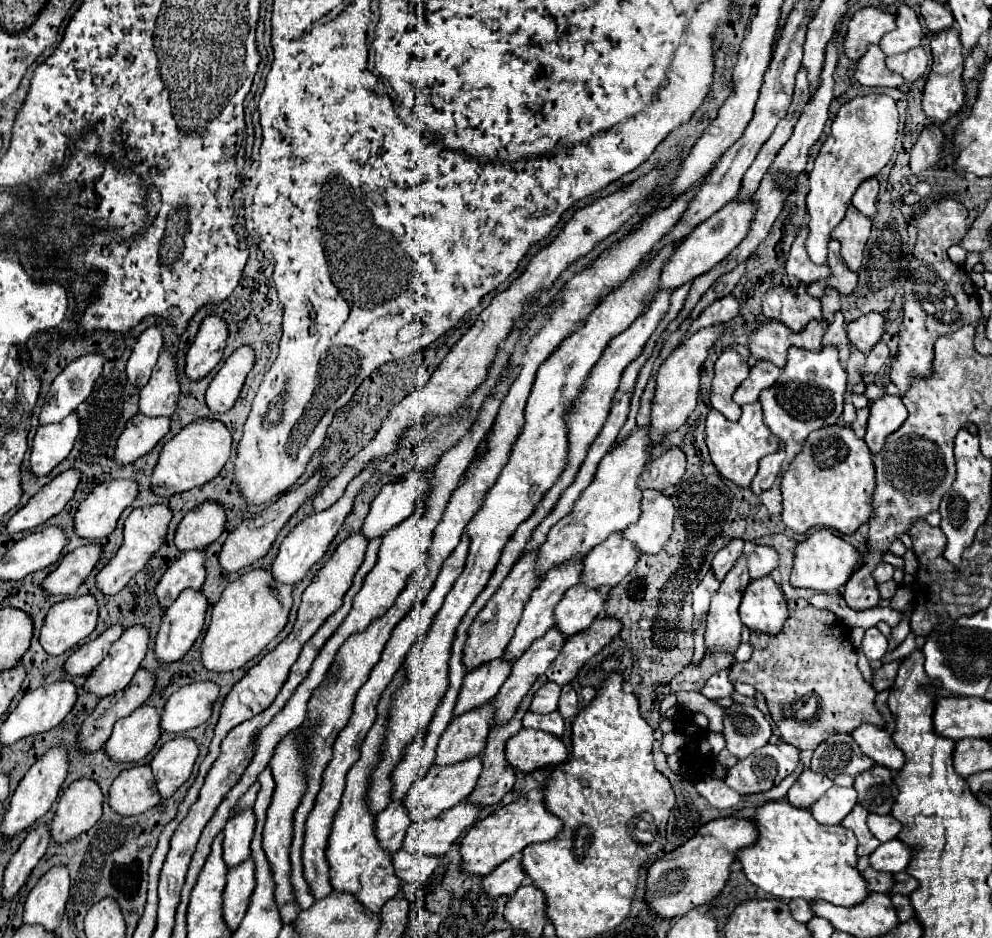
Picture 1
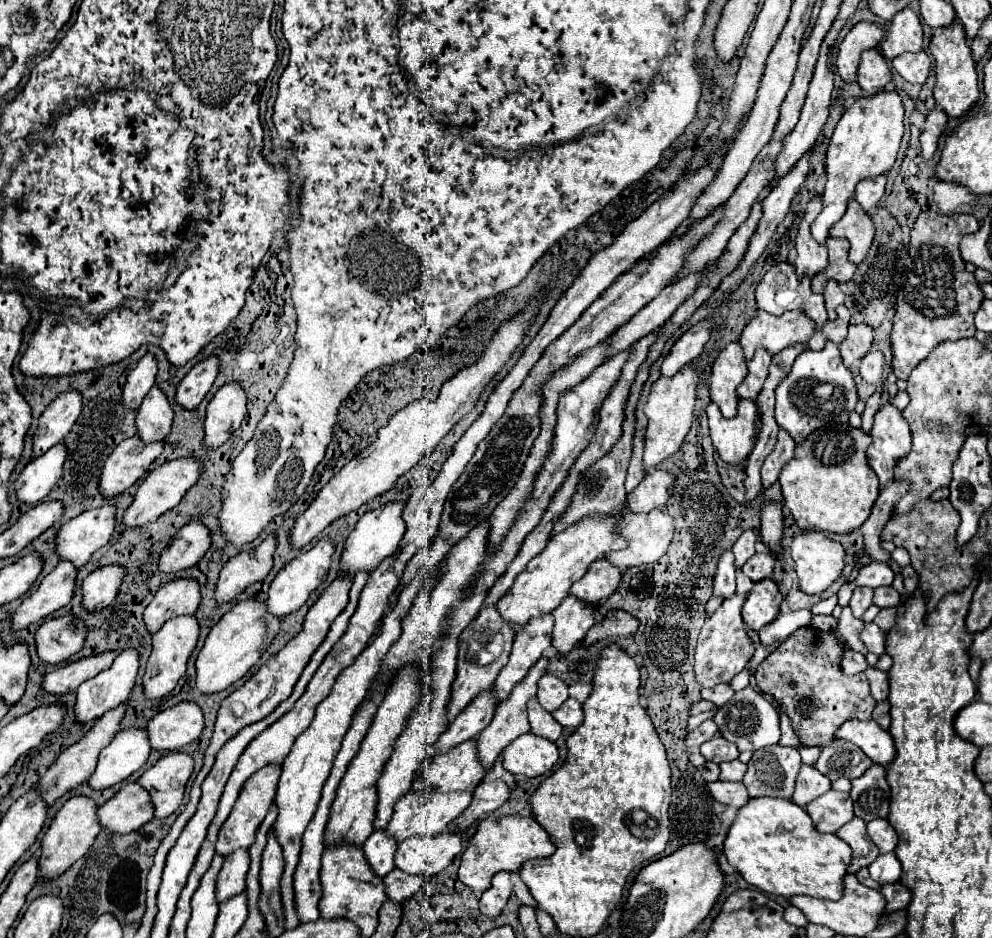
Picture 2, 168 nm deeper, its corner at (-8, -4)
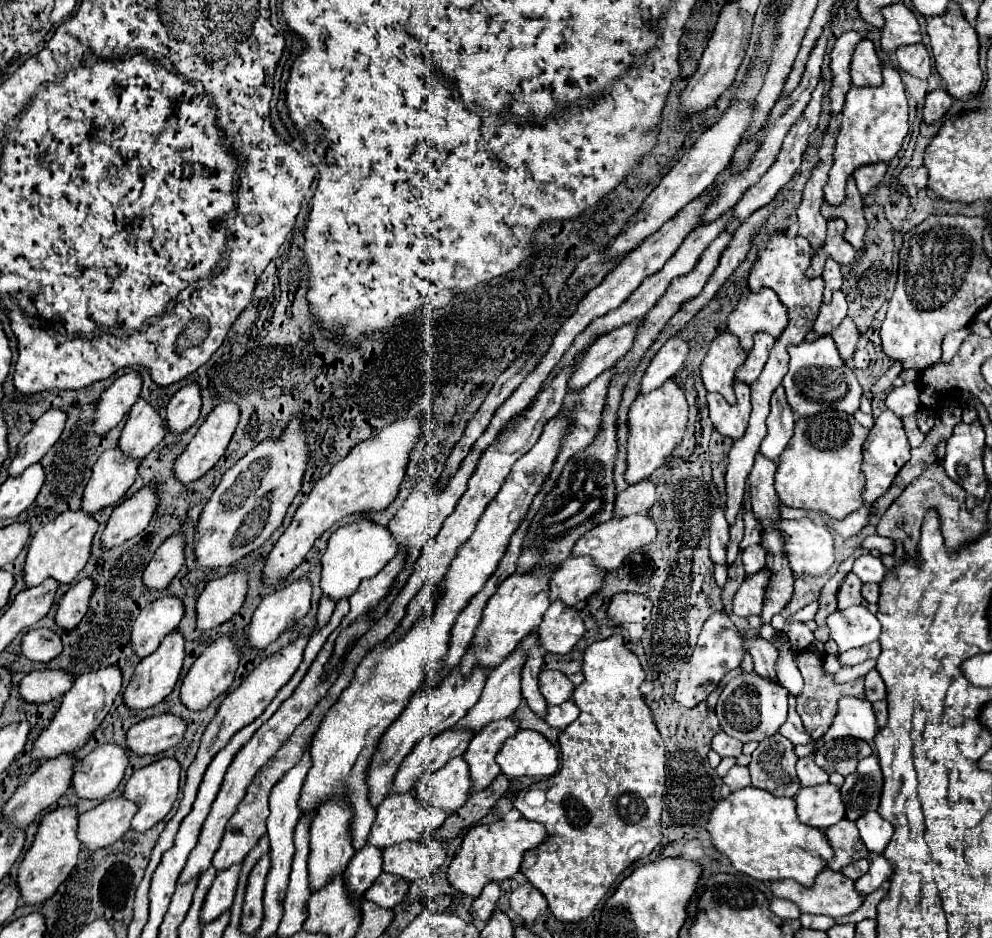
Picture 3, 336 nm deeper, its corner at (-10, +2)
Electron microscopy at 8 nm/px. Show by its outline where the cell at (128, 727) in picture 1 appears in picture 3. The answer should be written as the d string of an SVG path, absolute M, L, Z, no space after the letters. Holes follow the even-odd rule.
M101 745L75 765L71 787L77 797L105 799L123 779L127 767L127 749L119 745Z

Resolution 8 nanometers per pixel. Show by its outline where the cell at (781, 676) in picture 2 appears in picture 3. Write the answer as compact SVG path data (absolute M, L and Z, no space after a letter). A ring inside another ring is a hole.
M809 649L799 651L799 653L795 655L795 661L797 661L797 667L799 667L803 679L805 679L805 689L803 689L803 693L797 697L797 713L801 715L803 725L805 725L807 733L811 735L811 739L813 739L813 741L819 741L819 739L827 733L827 729L829 729L829 725L831 725L831 721L833 721L833 717L835 717L835 713L837 713L837 699L839 699L841 695L865 697L865 691L863 691L863 677L861 677L861 679L855 679L855 681L851 681L851 683L843 683L843 685L833 683L831 675L827 675L827 673L823 671L823 659L821 659L819 655L815 655L813 651L809 651Z

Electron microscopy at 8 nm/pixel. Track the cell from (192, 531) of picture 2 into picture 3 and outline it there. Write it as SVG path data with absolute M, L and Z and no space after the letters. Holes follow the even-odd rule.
M181 533L169 537L155 553L155 557L149 561L149 565L143 571L143 587L145 593L157 593L167 589L171 579L177 575L181 569L185 557L183 557L183 547L185 547L185 537Z

